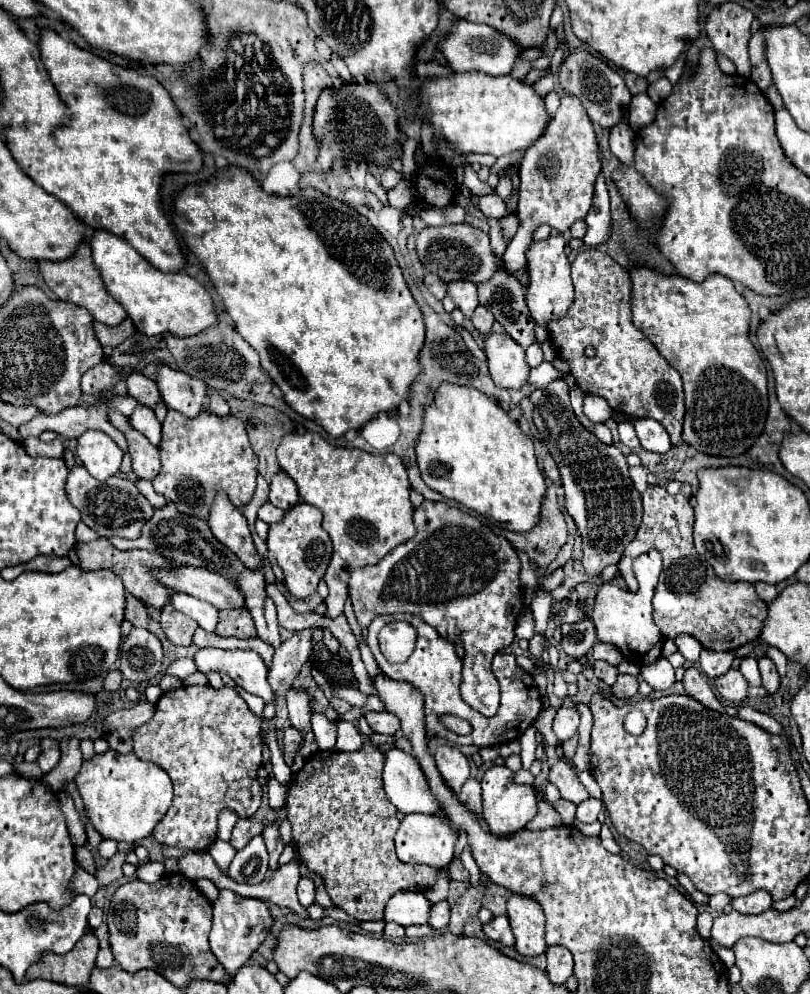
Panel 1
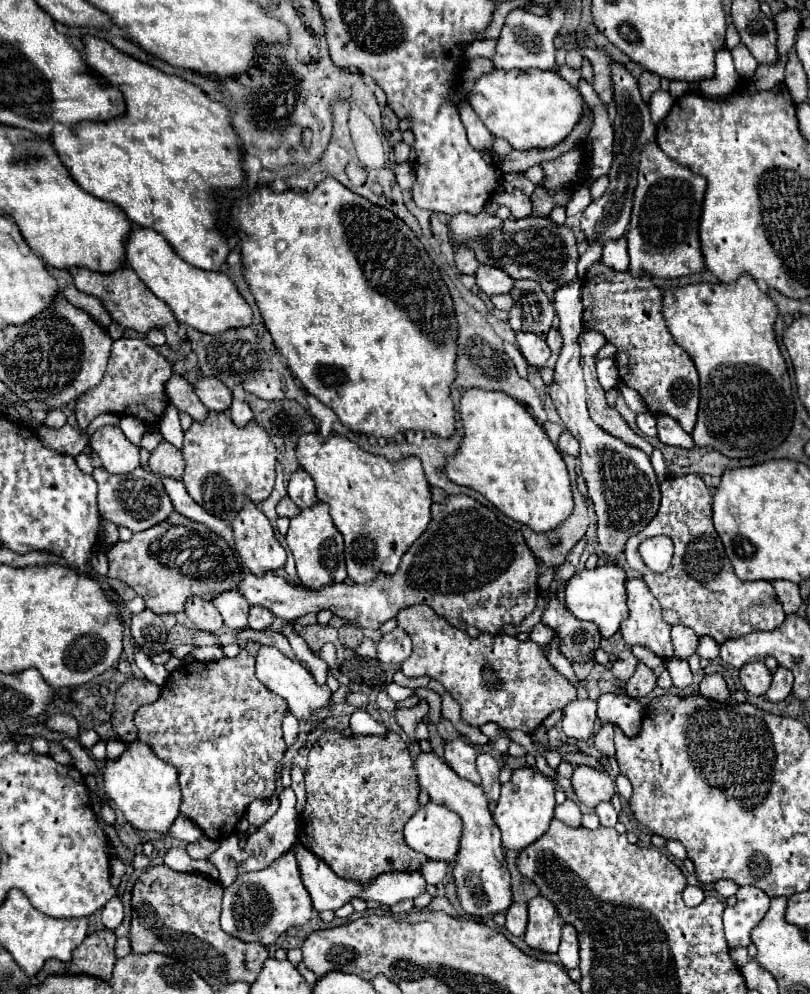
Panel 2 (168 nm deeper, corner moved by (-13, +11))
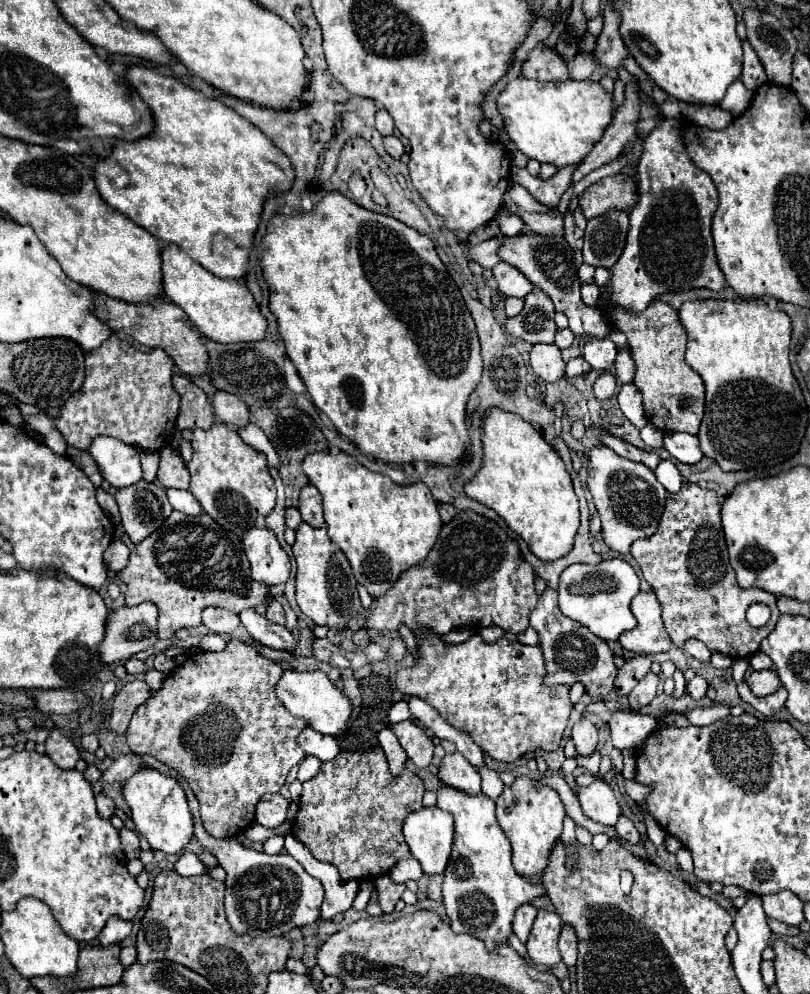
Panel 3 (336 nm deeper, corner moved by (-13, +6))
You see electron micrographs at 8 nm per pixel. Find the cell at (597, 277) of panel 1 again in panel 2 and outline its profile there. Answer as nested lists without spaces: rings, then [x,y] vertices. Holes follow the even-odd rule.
[[[602,262],[590,266],[584,288],[584,328],[598,330],[610,344],[618,348],[616,362],[620,378],[634,388],[648,406],[650,414],[666,414],[680,422],[686,432],[692,432],[700,402],[698,372],[692,358],[680,348],[662,316],[662,292],[648,276],[634,278],[630,272],[616,272]]]

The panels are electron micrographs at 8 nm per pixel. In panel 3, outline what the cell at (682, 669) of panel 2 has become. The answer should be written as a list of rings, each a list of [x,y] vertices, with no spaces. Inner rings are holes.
[[[694,677],[688,685],[686,685],[686,693],[692,697],[692,699],[702,699],[706,695],[706,689],[708,689],[708,683],[704,677]]]

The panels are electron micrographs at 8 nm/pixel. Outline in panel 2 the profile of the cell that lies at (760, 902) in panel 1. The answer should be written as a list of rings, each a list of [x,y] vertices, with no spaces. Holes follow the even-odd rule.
[[[742,886],[736,892],[736,906],[724,910],[724,932],[730,946],[750,946],[750,932],[760,924],[770,908],[770,896],[752,886]]]

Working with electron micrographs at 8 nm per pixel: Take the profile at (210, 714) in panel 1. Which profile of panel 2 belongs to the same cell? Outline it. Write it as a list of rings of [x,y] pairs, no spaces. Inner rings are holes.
[[[246,648],[234,658],[216,662],[194,660],[178,666],[154,704],[144,704],[134,714],[138,740],[148,744],[152,752],[178,770],[182,788],[182,814],[186,814],[208,838],[224,840],[236,834],[238,822],[244,818],[248,804],[256,798],[270,798],[276,788],[276,768],[286,752],[280,736],[282,718],[288,704],[270,692],[254,674],[256,656]]]

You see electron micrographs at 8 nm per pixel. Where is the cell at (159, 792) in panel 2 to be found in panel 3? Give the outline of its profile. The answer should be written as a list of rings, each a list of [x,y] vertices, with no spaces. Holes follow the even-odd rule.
[[[144,767],[138,769],[124,785],[122,785],[122,797],[126,799],[130,807],[132,821],[140,835],[144,835],[154,851],[162,853],[180,853],[184,845],[192,839],[192,815],[186,803],[186,795],[182,785],[158,773],[156,769]]]

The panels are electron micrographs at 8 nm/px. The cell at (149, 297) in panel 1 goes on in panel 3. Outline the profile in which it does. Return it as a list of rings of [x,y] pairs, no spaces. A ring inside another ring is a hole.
[[[166,245],[162,249],[162,291],[164,295],[184,309],[194,327],[216,343],[250,343],[260,341],[266,331],[266,319],[262,317],[252,293],[242,279],[220,279],[208,273],[202,265],[192,261],[178,245]]]

